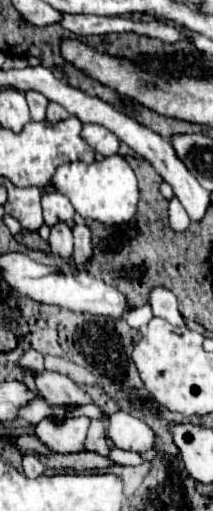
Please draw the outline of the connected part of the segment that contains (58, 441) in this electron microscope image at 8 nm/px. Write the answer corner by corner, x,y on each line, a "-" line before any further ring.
88,417
62,421
42,419
36,425
34,433
48,449
54,449
54,453
80,453
84,451
88,425
90,425

